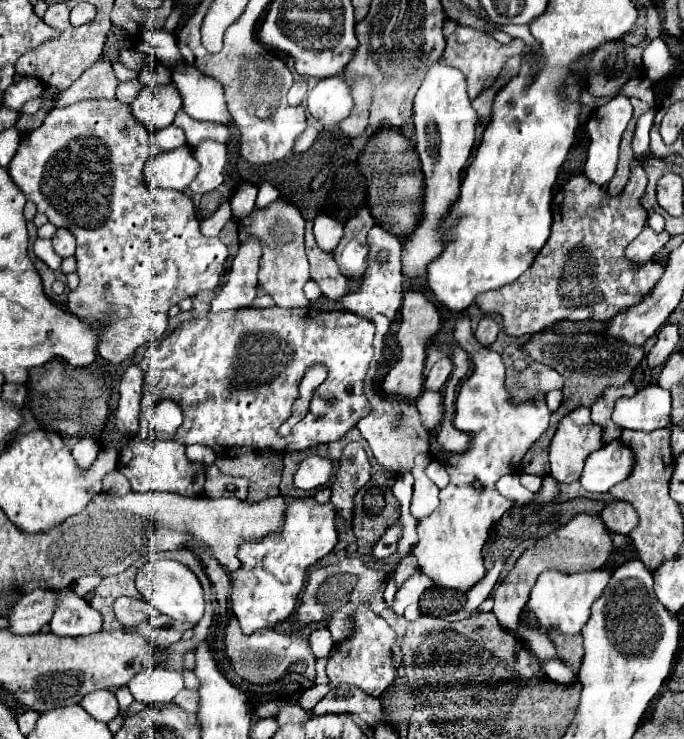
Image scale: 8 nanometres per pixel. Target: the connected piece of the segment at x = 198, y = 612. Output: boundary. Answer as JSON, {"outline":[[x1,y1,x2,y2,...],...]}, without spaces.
{"outline":[[148,560,136,576,136,588,150,604,158,608,160,614,166,614,180,622,198,624,204,614,204,592,196,574,176,560]]}

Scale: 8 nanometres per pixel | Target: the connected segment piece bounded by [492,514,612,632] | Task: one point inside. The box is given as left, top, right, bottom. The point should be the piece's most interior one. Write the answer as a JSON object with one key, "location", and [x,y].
{"location":[584,543]}

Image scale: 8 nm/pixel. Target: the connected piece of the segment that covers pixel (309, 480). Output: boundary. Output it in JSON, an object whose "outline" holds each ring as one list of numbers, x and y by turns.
{"outline":[[310,456,302,460,300,468,294,474,294,486,310,490,310,488,320,488,326,486,332,478,332,462,328,458,318,458]]}

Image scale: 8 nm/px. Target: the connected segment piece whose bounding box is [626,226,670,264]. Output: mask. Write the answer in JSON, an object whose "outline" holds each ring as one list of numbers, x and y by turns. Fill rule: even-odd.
{"outline":[[644,226,644,230,626,248,626,254,632,262,644,264,652,260,652,256,668,242,668,238,668,232,654,232,650,226]]}

